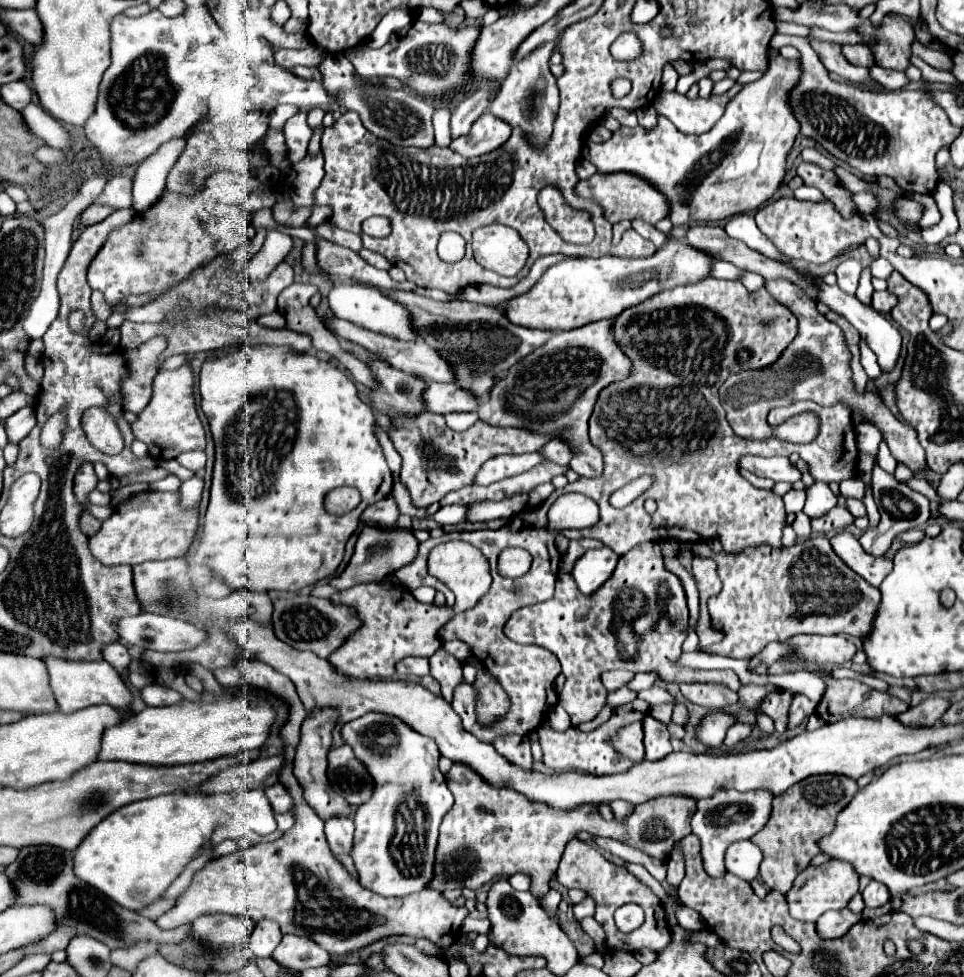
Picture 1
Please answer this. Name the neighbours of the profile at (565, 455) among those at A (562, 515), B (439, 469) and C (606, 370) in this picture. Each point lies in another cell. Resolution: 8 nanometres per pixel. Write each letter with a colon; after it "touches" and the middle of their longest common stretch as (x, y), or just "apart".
A: apart
B: touches (550, 441)
C: touches (572, 446)

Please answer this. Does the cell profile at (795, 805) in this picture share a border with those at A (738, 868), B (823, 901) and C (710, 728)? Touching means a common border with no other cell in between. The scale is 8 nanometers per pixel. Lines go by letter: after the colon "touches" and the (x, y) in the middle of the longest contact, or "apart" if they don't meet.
A: touches (761, 853)
B: touches (796, 877)
C: apart

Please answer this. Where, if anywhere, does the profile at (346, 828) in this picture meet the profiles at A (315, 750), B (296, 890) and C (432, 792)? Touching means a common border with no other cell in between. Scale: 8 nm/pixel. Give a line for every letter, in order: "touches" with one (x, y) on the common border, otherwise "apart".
A: touches (338, 817)
B: touches (326, 839)
C: touches (353, 833)

